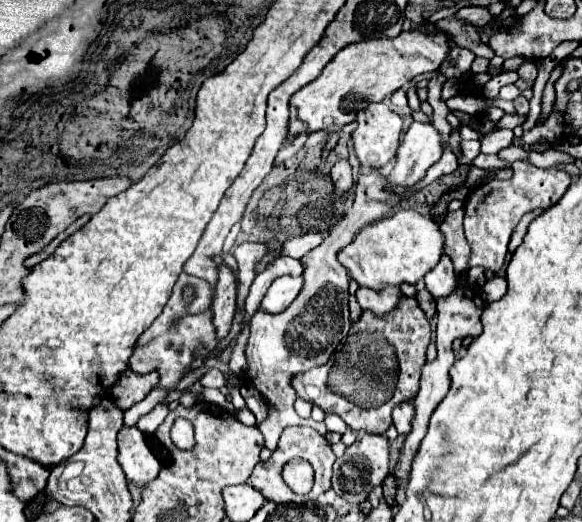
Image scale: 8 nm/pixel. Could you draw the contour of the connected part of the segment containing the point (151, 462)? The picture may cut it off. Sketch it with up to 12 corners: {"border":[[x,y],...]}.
{"border":[[137,427],[117,435],[119,465],[137,485],[159,475],[159,461]]}

